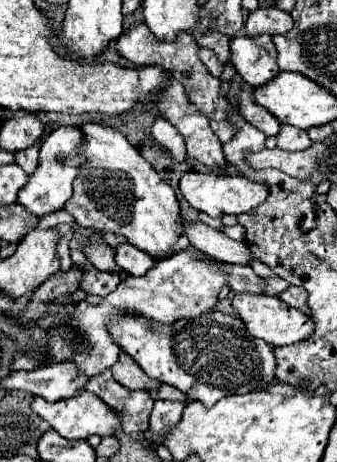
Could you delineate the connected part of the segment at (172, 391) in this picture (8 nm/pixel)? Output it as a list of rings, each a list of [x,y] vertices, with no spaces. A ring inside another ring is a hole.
[[[163,384],[157,392],[153,390],[153,392],[149,392],[149,394],[151,394],[153,400],[175,400],[175,402],[187,402],[185,394],[183,394],[181,390],[177,390],[177,388],[169,386],[169,384]]]

